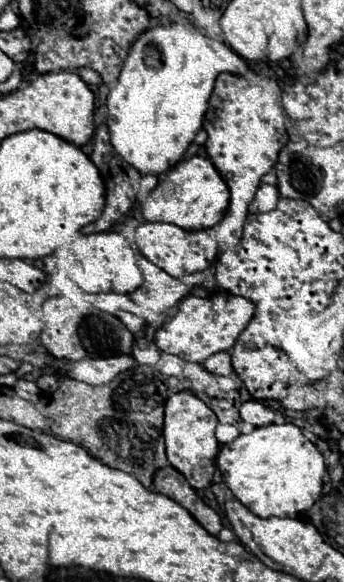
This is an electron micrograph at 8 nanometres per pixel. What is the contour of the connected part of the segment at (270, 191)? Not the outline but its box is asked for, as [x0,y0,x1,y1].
[252,183,278,213]

